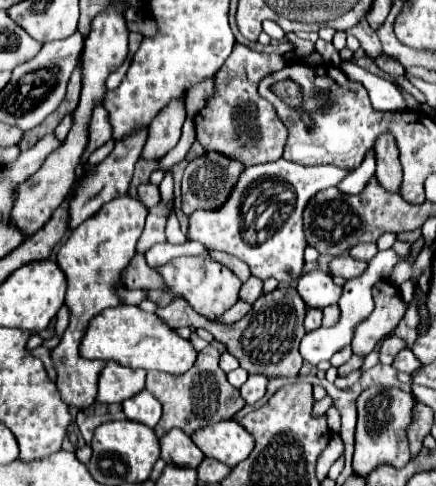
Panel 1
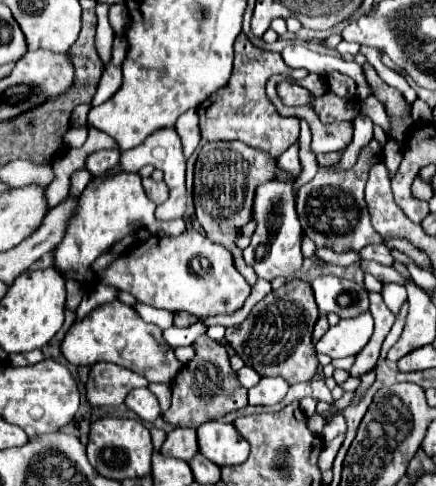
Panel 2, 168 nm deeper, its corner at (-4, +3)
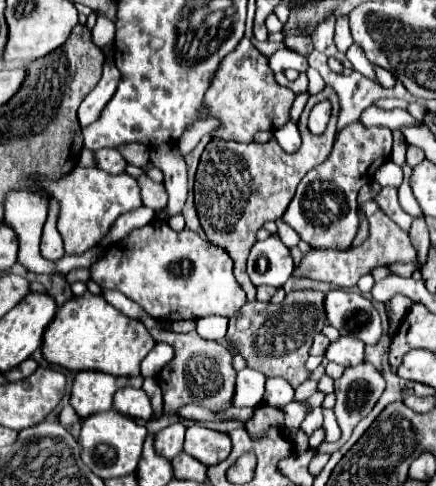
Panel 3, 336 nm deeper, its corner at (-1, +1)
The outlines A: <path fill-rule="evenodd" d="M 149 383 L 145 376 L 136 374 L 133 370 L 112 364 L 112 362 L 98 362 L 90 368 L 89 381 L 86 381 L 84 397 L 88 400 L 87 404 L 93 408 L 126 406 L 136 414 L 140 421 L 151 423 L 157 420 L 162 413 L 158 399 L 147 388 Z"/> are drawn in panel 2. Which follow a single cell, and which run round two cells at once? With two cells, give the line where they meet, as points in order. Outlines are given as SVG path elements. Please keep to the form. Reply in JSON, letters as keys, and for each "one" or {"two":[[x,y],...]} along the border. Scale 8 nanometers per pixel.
{"A":{"two":[[146,387],[142,386],[131,389],[126,394],[123,405]]}}

